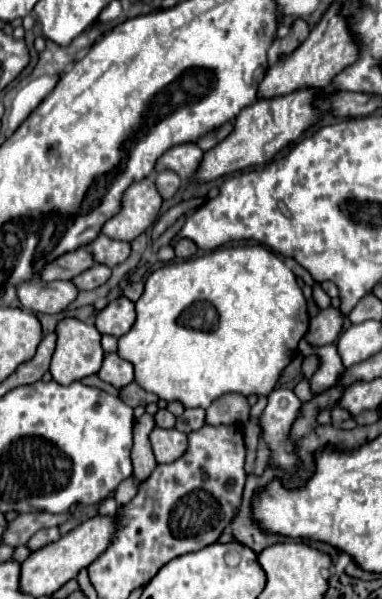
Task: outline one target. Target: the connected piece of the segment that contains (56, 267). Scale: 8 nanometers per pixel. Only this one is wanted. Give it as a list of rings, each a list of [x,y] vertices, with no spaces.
[[[81,246],[73,252],[65,252],[61,254],[59,258],[55,258],[53,262],[49,262],[41,274],[39,274],[39,280],[41,282],[53,282],[53,280],[71,280],[73,276],[85,272],[87,268],[91,268],[95,262],[93,262],[93,256],[89,252],[87,246]]]

